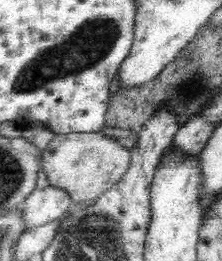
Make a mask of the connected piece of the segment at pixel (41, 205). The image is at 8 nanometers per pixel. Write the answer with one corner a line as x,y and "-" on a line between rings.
49,185
46,189
35,188
22,205
25,206
26,223
29,223
26,229
30,230
61,217
70,209
72,201
67,191

